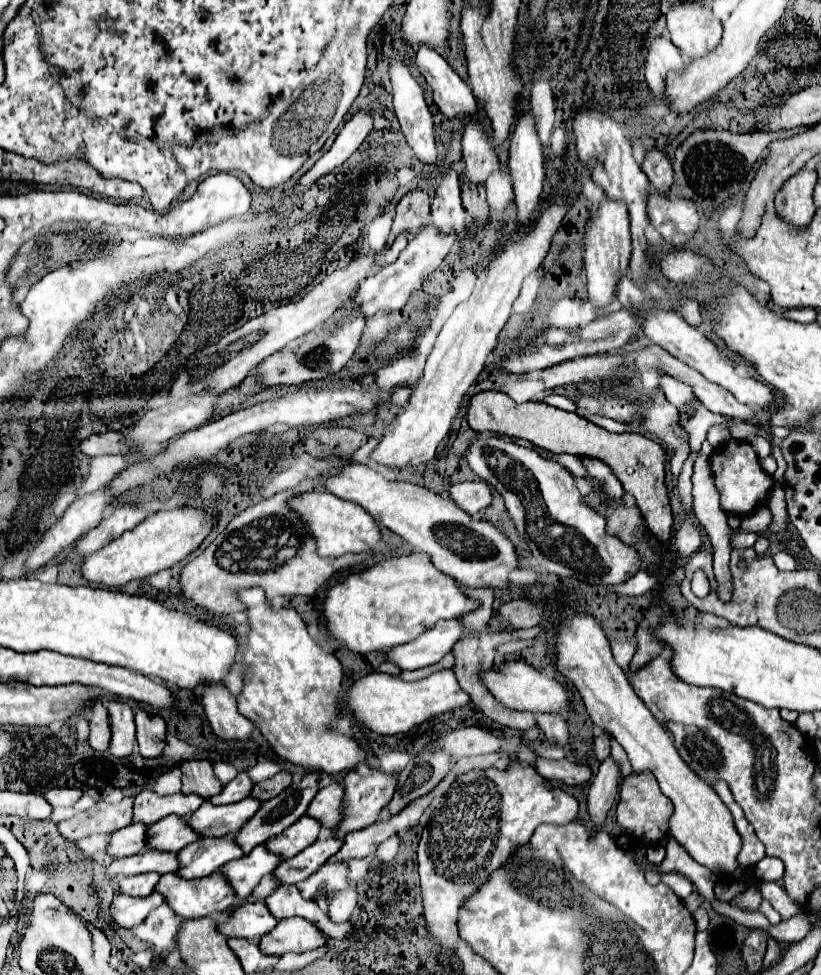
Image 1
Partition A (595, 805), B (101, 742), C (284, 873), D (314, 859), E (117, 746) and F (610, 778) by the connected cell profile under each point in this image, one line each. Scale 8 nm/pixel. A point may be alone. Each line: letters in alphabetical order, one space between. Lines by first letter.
A F
B
C D
E

